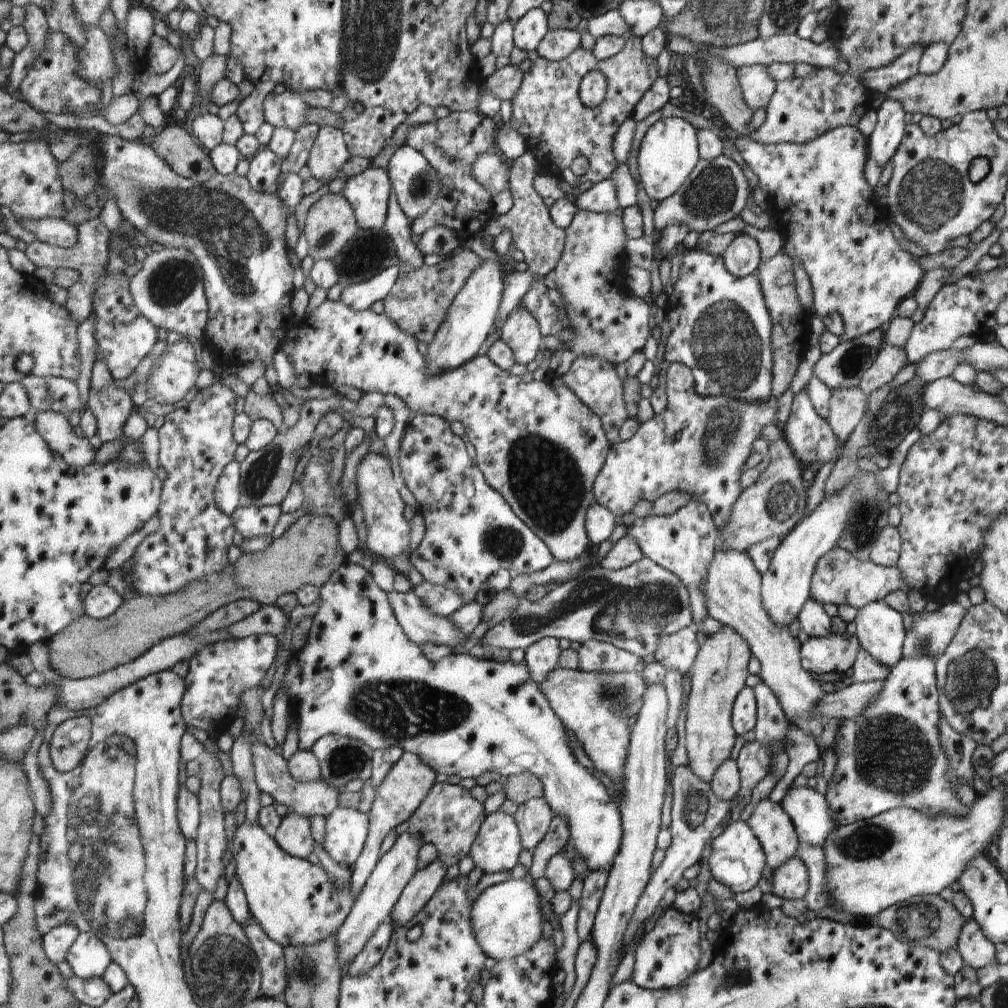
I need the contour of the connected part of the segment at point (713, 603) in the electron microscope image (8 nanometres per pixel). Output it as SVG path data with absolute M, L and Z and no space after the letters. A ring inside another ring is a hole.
M716 549L715 559L711 563L707 581L703 585L703 592L707 595L707 608L710 610L709 616L722 622L726 627L734 628L738 634L743 636L751 648L751 657L755 657L760 662L761 672L759 676L761 680L778 698L787 720L792 726L800 728L808 735L811 735L818 744L824 730L824 724L822 724L820 714L817 714L816 708L825 693L822 691L819 682L814 680L812 674L808 673L802 666L802 647L799 640L790 634L789 626L778 627L775 620L767 612L767 608L763 606L762 587L763 578L755 568L754 562L748 553Z

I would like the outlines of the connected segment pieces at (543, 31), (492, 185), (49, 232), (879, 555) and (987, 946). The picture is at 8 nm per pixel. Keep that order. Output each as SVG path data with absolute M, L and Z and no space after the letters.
M536 8L530 10L513 27L513 42L516 48L530 52L537 50L550 32L550 16Z
M499 153L480 156L473 165L474 178L492 195L511 190L509 184L510 165Z
M46 218L43 220L20 223L26 230L32 232L37 240L64 249L72 249L80 242L80 228L66 219Z
M888 524L881 529L872 546L869 561L879 566L896 567L902 553L902 536L896 527Z
M973 920L965 922L956 944L965 965L976 970L996 963L995 945L984 936Z

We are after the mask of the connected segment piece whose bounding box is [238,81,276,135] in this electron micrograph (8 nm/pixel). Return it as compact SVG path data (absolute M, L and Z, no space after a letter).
M260 82L254 86L254 91L240 104L238 114L246 135L256 135L265 122L263 105L276 85L272 82Z

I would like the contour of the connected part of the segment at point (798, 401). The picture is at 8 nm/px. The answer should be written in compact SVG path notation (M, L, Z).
M805 389L794 396L792 412L786 423L784 438L802 467L808 468L812 462L824 465L838 458L841 449L836 438L827 420L816 413Z

